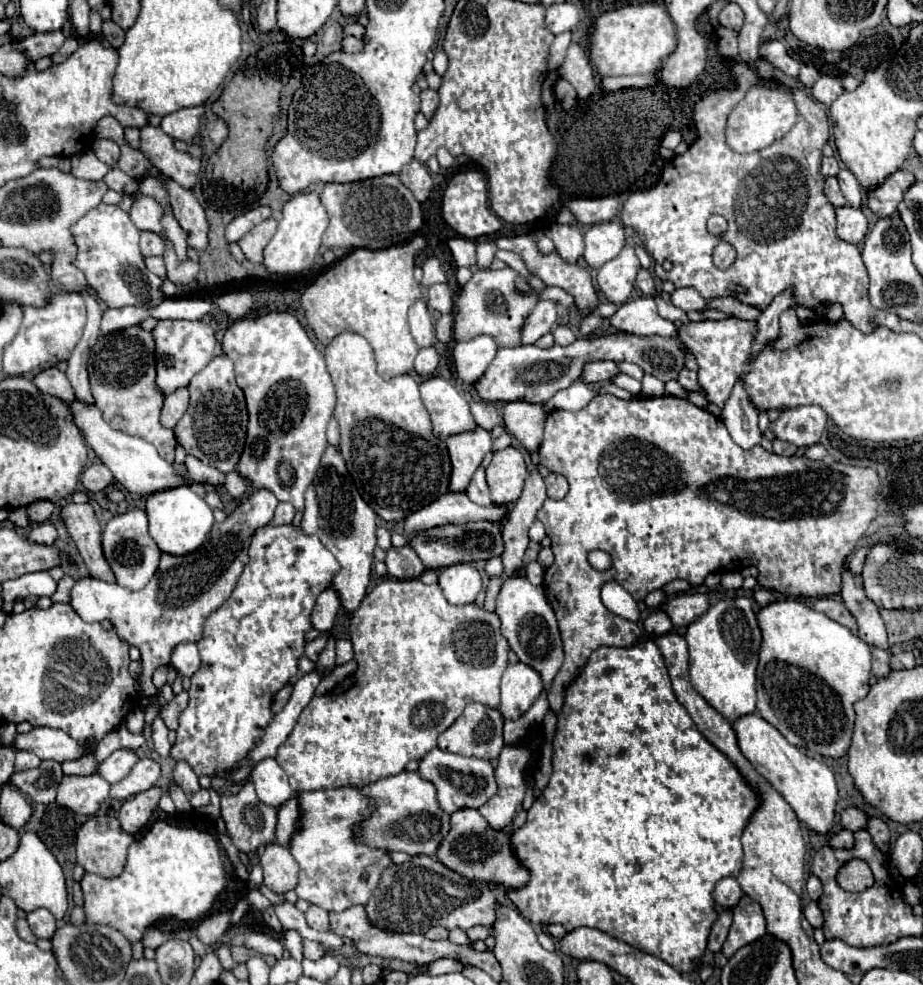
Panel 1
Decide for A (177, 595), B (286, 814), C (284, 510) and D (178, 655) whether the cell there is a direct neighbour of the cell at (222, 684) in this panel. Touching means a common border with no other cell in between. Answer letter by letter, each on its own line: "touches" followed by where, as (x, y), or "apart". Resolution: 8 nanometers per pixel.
A: touches (235, 584)
B: apart
C: touches (280, 525)
D: touches (200, 660)

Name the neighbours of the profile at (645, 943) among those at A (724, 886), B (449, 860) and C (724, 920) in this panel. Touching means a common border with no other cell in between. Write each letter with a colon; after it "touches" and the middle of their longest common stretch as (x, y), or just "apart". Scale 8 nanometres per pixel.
A: touches (716, 883)
B: touches (519, 863)
C: touches (710, 931)

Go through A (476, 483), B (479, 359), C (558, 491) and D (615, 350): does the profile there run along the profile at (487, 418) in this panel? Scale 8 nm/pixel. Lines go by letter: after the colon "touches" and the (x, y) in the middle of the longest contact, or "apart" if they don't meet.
A: apart
B: apart
C: apart
D: touches (484, 400)

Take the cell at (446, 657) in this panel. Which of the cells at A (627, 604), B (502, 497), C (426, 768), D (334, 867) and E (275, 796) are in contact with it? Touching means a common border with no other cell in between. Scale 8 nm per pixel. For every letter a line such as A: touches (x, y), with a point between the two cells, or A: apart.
A: apart
B: apart
C: touches (427, 752)
D: touches (329, 788)
E: touches (287, 776)

